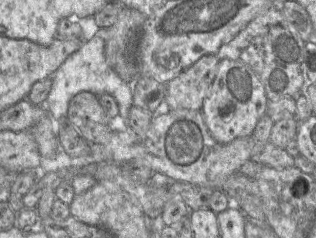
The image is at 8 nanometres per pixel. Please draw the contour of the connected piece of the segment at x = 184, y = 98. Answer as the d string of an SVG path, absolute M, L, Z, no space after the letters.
M216 54L204 55L165 83L165 97L152 114L180 109L201 110L216 76L218 62Z

